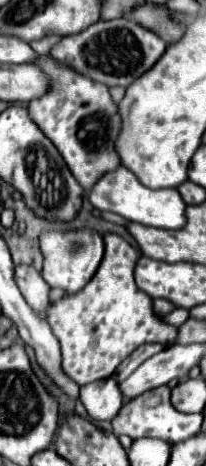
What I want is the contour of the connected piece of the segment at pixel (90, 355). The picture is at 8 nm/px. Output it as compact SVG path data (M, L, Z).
M107 232L103 236L103 240L105 240L103 262L101 262L97 274L85 286L85 290L79 290L77 294L71 294L71 296L69 294L63 296L59 302L55 302L55 304L49 306L49 314L47 314L47 322L49 322L51 330L53 330L53 334L57 336L57 340L61 342L63 370L79 386L111 376L115 372L115 368L121 364L121 360L127 358L141 344L151 344L151 342L159 342L163 346L177 344L177 332L179 332L177 326L167 324L161 316L155 314L155 310L153 310L153 298L149 298L143 290L139 290L135 286L133 270L135 270L139 258L143 256L141 250L139 250L139 246L129 244L123 236L113 234L113 232Z

